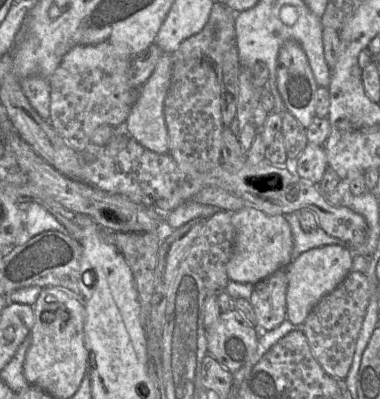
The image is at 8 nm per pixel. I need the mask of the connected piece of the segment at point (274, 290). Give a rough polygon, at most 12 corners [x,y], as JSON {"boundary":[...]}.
{"boundary":[[287,268],[254,285],[259,330],[286,319]]}

